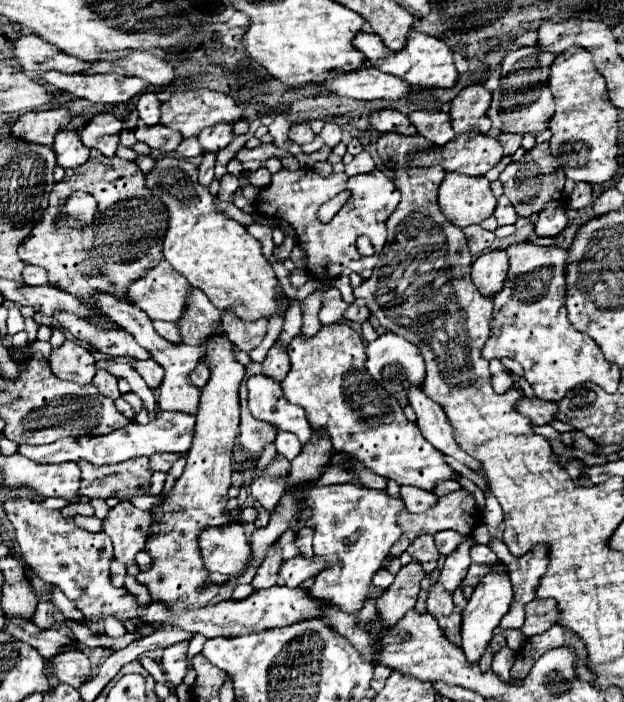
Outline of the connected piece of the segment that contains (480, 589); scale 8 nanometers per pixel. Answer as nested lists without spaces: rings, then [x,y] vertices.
[[[494,563],[490,573],[486,573],[478,587],[474,589],[472,597],[468,599],[468,605],[462,613],[462,651],[466,655],[468,661],[478,661],[486,649],[486,645],[490,643],[492,639],[492,631],[494,627],[498,627],[500,619],[508,613],[510,605],[514,601],[514,593],[512,593],[512,583],[510,583],[510,577],[508,577],[508,569],[504,563]]]

